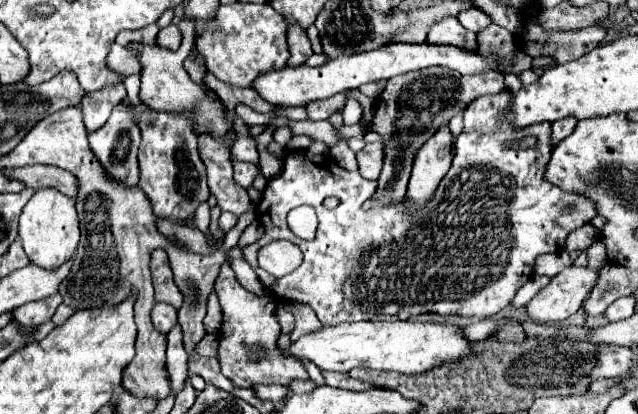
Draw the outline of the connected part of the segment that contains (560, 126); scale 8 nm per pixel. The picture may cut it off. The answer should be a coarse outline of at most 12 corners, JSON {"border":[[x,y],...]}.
{"border":[[577,118],[553,122],[553,146],[573,132]]}

